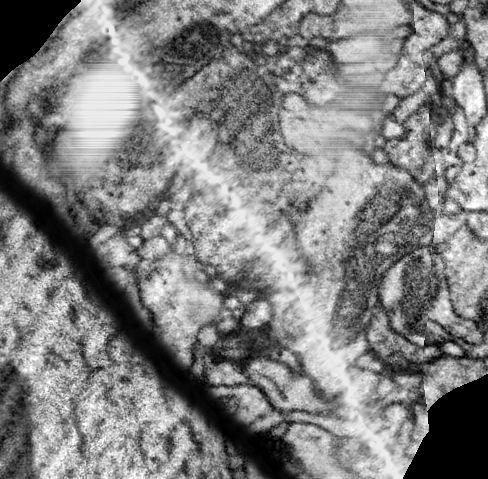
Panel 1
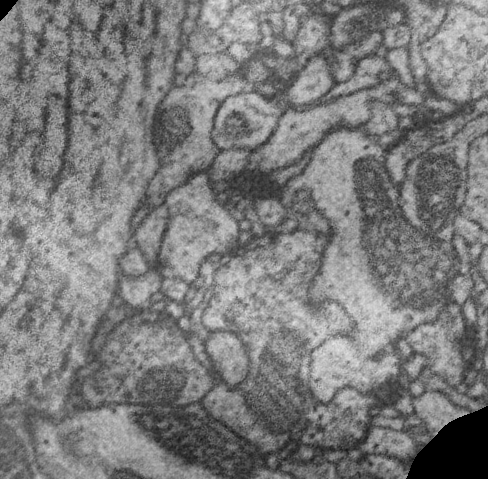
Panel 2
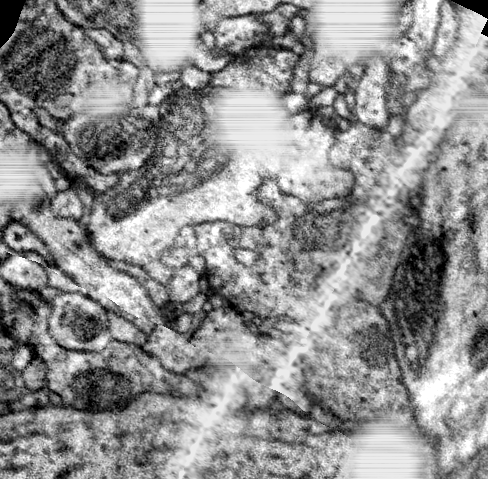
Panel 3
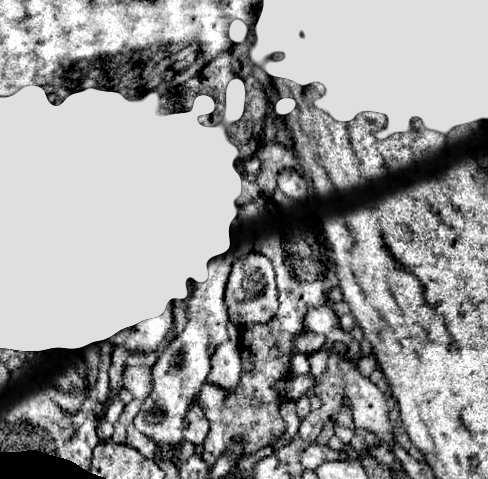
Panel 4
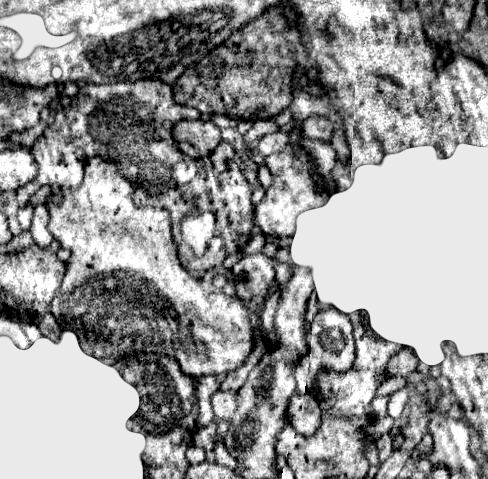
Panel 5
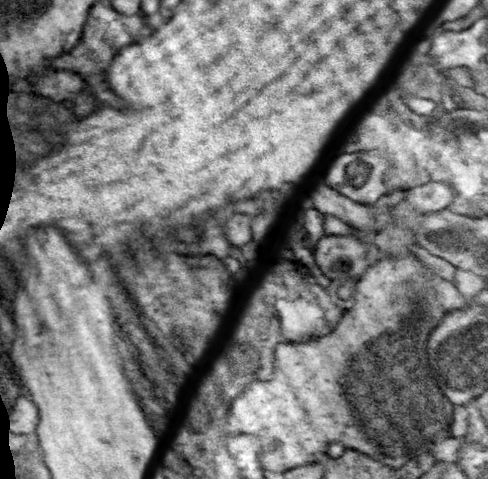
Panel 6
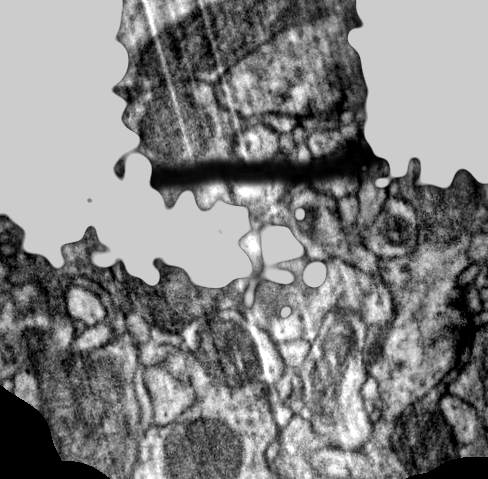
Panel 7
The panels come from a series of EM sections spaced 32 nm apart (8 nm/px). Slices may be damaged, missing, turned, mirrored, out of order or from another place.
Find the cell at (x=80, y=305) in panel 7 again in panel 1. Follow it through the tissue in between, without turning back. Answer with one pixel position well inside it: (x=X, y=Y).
(x=468, y=87)

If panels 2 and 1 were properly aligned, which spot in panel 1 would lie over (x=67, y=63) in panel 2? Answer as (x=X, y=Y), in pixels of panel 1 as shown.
(x=112, y=432)

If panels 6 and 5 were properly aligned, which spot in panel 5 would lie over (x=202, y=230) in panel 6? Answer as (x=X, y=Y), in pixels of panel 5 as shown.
(x=318, y=91)

